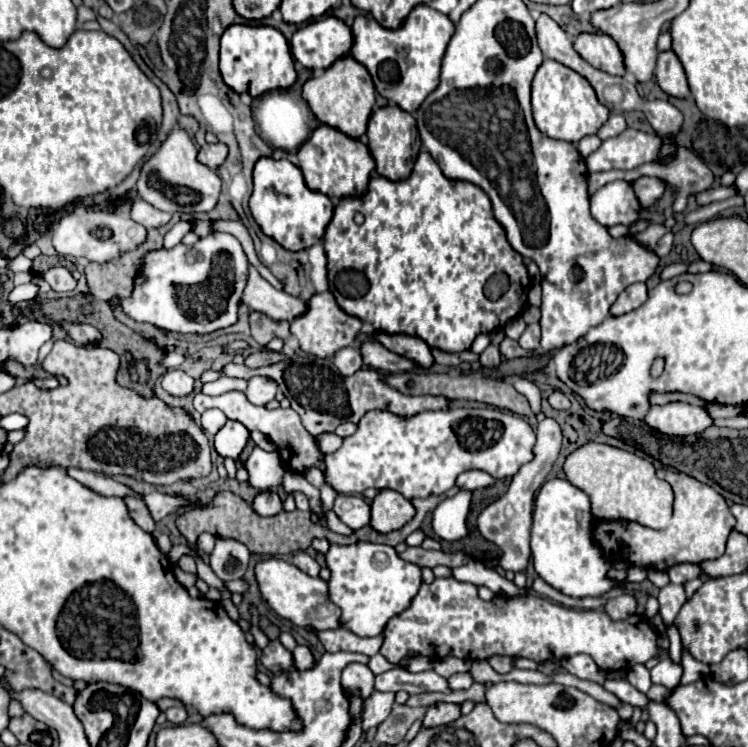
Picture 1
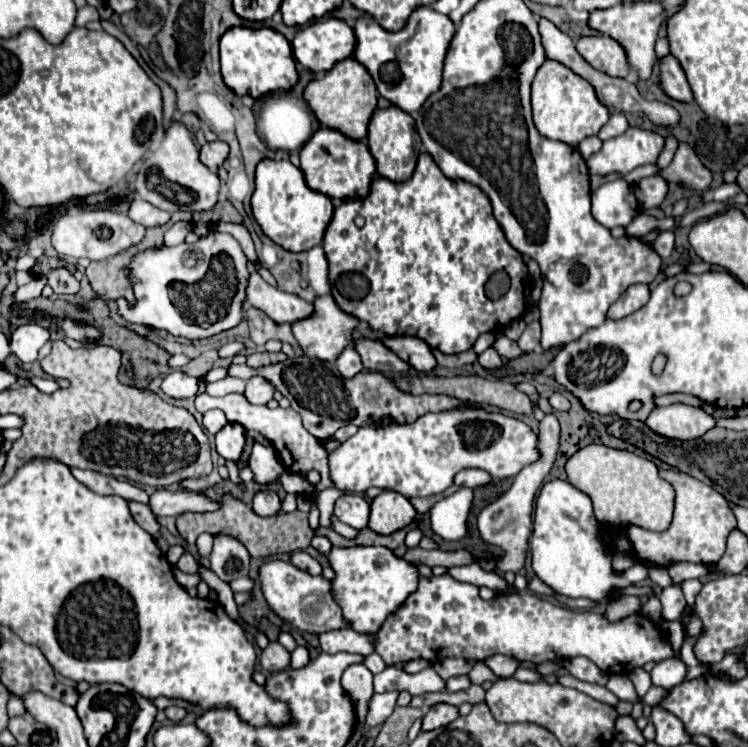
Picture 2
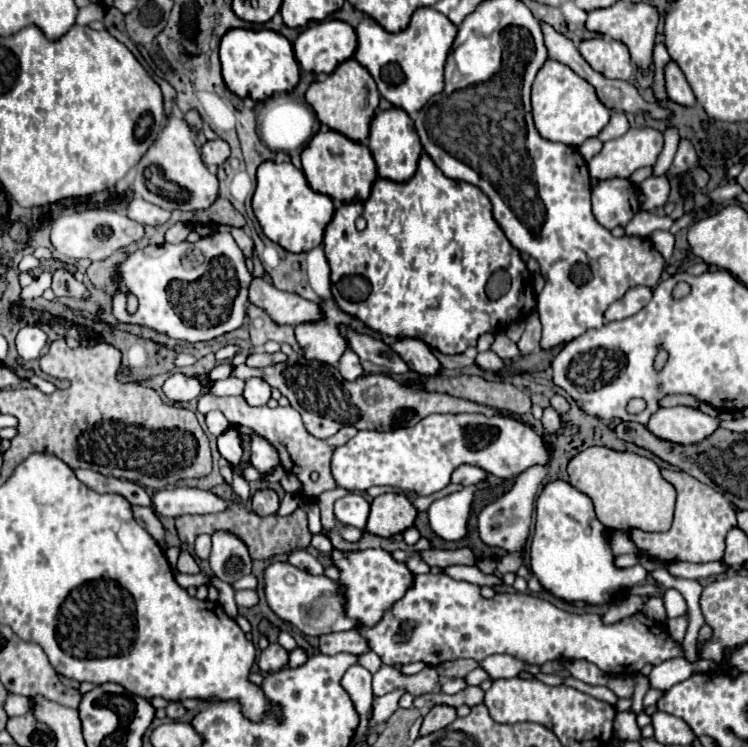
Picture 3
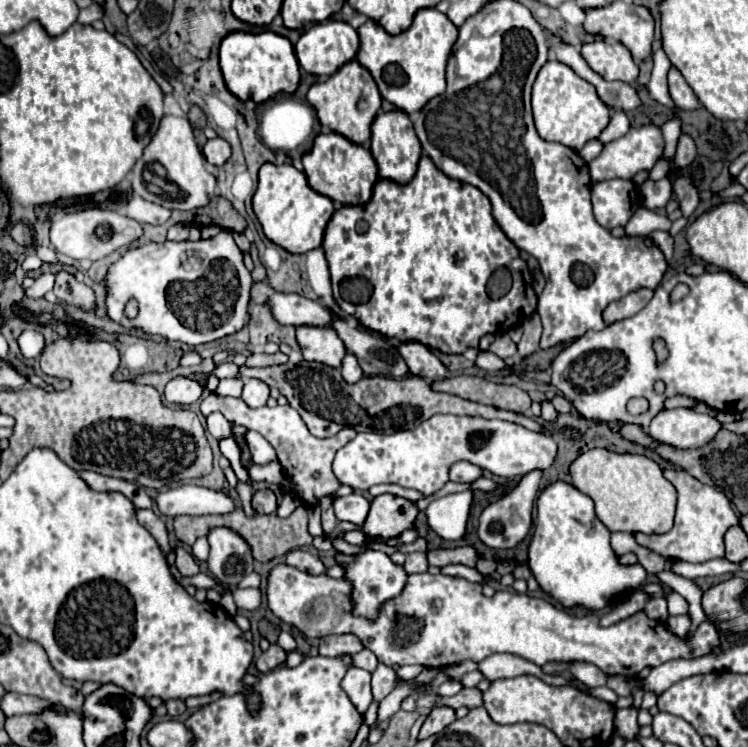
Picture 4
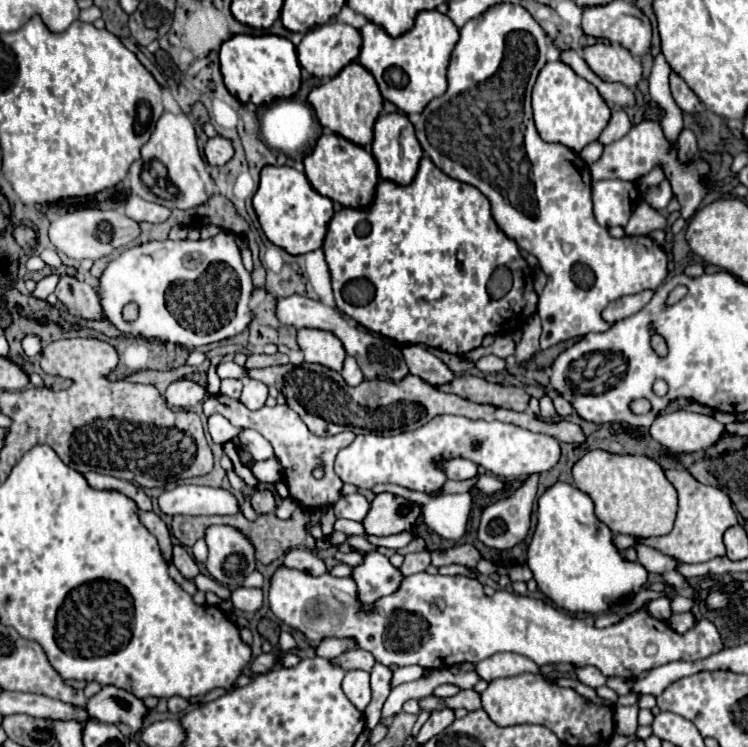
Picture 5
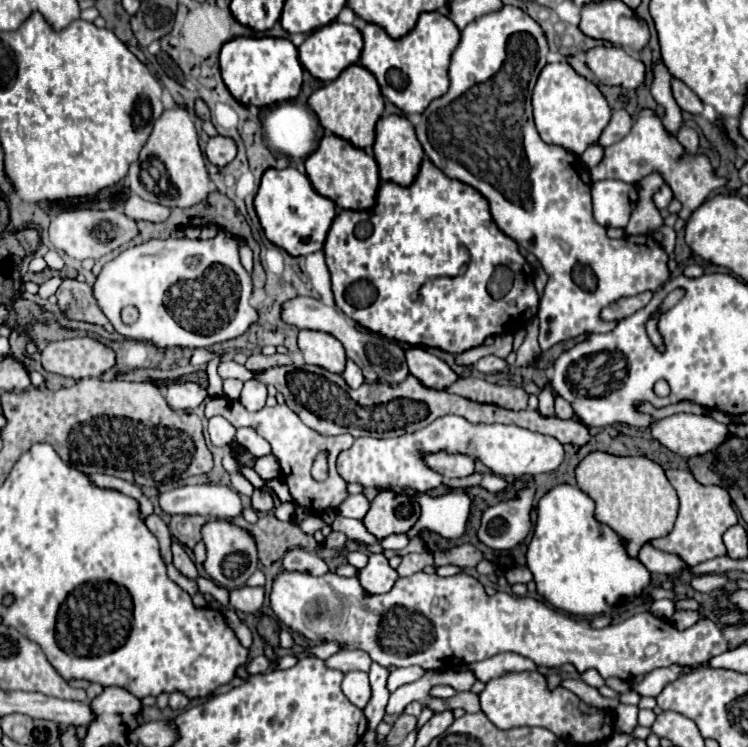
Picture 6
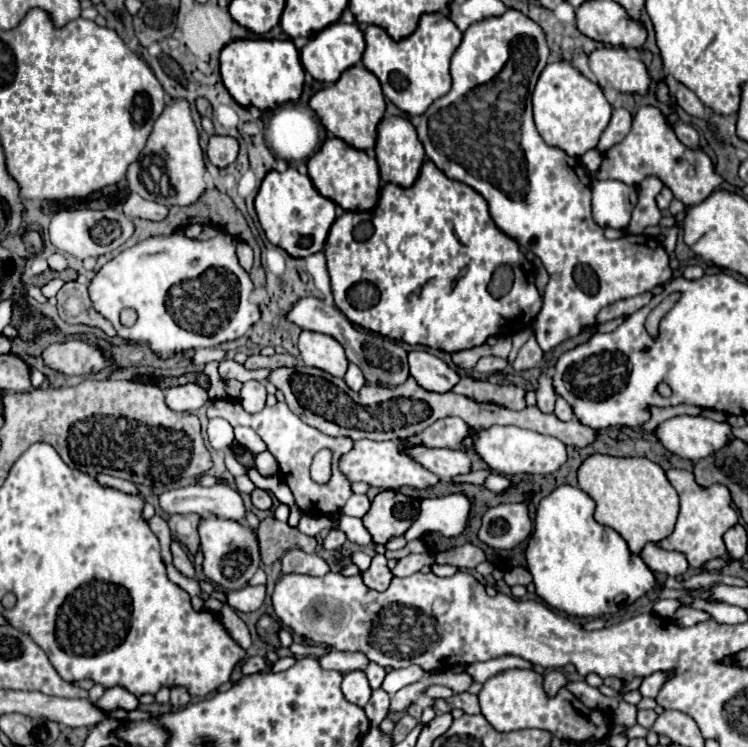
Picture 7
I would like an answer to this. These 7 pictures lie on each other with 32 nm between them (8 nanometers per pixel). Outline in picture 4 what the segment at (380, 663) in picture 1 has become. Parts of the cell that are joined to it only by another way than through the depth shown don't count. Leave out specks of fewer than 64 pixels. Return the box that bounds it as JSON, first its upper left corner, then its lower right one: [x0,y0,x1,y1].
[352,650,378,672]

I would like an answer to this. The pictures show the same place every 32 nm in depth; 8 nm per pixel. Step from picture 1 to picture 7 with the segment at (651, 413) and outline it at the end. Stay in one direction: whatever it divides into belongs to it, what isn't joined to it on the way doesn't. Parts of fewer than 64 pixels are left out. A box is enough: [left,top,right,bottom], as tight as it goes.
[654,416,732,460]

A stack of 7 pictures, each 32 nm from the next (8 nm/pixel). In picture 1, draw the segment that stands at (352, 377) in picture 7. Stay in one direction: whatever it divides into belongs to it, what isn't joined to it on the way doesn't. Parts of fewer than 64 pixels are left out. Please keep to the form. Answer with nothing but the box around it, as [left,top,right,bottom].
[334,346,362,376]

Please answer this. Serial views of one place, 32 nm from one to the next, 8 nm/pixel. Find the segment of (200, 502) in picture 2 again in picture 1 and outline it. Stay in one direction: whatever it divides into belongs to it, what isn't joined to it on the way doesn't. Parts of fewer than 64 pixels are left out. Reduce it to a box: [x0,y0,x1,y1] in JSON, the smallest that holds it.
[144,492,186,524]

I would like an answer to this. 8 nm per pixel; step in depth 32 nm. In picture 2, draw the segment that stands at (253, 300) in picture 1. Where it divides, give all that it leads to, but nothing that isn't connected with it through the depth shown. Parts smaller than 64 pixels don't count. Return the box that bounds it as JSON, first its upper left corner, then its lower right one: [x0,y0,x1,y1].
[246,268,312,324]

